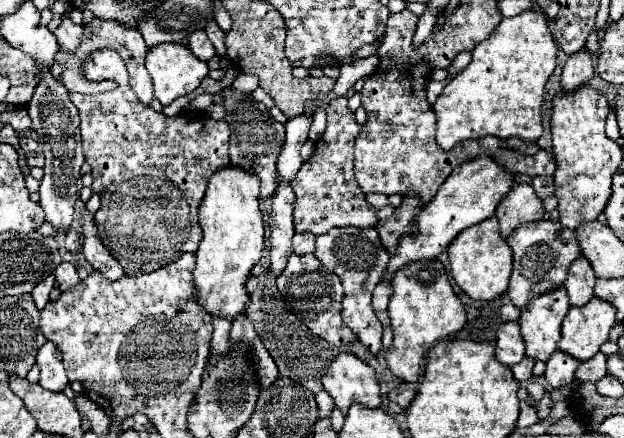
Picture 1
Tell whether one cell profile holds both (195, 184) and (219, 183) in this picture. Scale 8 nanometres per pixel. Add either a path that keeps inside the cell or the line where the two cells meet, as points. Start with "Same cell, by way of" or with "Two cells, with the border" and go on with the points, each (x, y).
Two cells, with the border (195, 254), (202, 239), (202, 229), (198, 222), (198, 210), (205, 196), (209, 179), (220, 168), (227, 168), (230, 164)

